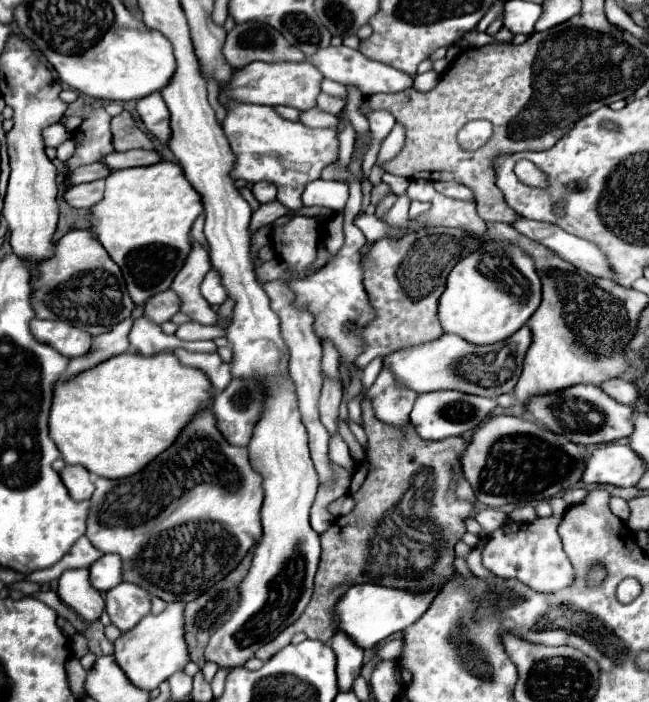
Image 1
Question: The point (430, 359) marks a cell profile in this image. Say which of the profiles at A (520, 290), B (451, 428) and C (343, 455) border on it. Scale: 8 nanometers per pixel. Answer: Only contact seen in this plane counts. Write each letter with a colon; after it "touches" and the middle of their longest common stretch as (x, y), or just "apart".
A: touches (482, 345)
B: touches (459, 392)
C: apart

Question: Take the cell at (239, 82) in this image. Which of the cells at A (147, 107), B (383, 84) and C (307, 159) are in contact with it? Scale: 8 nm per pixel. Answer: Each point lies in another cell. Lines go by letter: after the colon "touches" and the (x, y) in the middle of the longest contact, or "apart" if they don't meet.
A: apart
B: touches (317, 68)
C: touches (249, 103)

